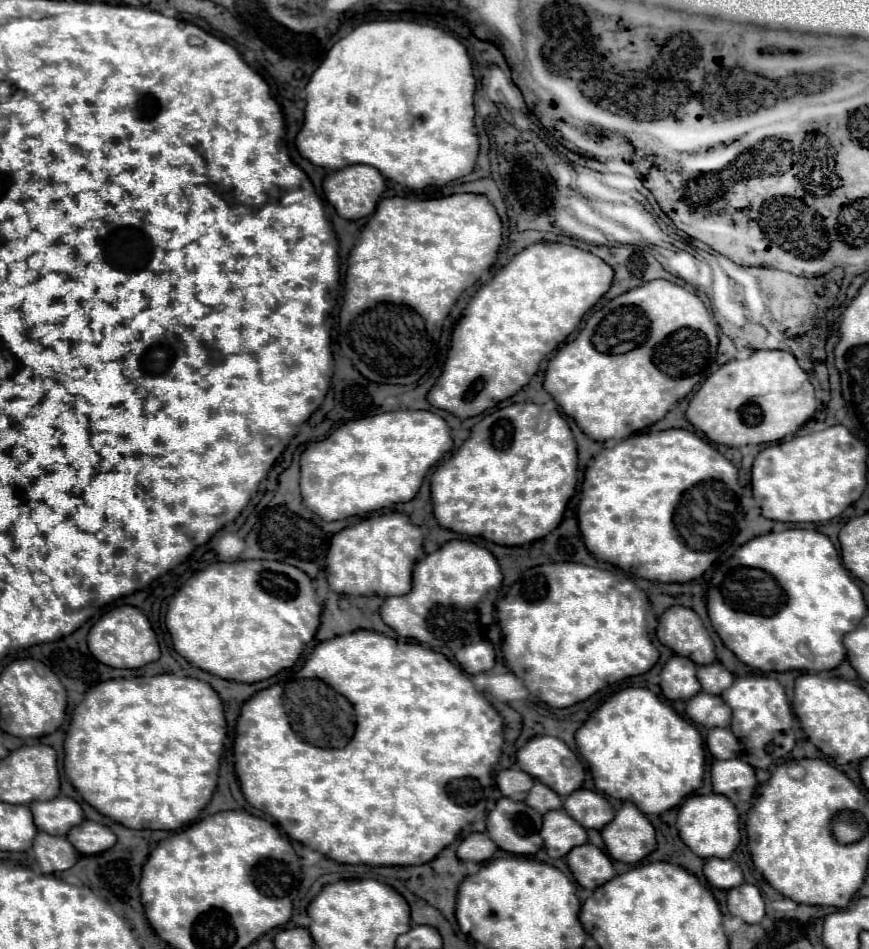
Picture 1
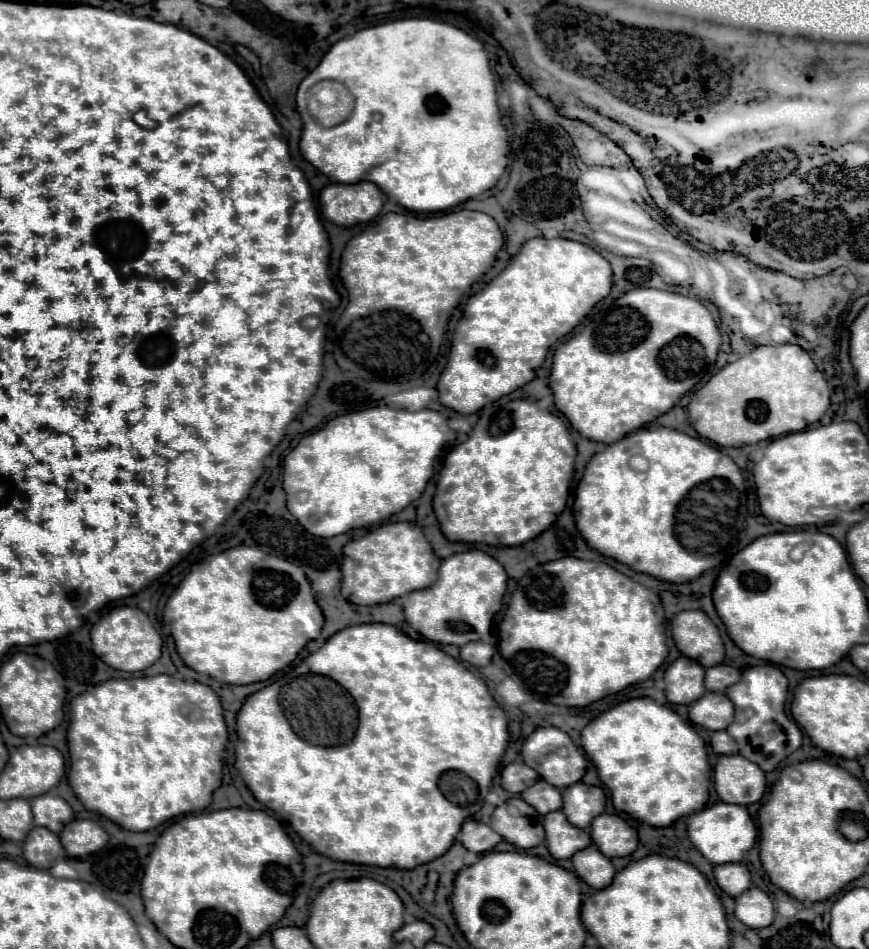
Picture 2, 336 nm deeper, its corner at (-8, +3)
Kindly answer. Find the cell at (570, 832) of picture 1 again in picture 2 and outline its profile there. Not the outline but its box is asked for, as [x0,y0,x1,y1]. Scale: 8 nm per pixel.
[543,811,591,859]

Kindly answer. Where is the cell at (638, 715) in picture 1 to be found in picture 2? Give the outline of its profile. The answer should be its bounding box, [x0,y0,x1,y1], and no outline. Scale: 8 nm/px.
[581,697,709,827]

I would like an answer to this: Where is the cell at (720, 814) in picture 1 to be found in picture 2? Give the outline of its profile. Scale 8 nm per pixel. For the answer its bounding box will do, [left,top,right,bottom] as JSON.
[687,803,757,865]

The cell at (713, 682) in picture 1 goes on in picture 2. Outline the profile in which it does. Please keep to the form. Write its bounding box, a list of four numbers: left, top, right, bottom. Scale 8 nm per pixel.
[705,665,739,691]

